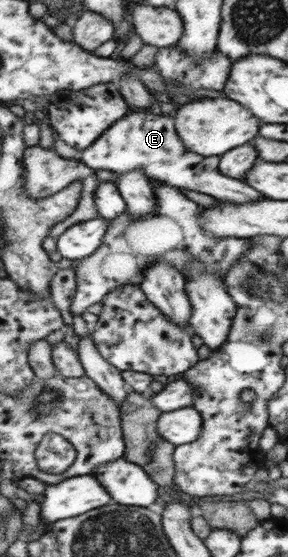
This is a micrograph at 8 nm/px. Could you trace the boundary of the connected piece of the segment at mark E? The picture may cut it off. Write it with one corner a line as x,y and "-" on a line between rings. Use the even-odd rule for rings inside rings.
155,109
146,112
134,112
115,121
98,137
97,141
81,150
81,159
91,169
113,171
117,174
131,170
144,169
153,183
159,182
170,186
189,189
211,195
216,200
229,203
249,203
263,199
263,195
242,181
223,175
218,170
220,156
200,156
185,148
174,126
171,115
163,117

